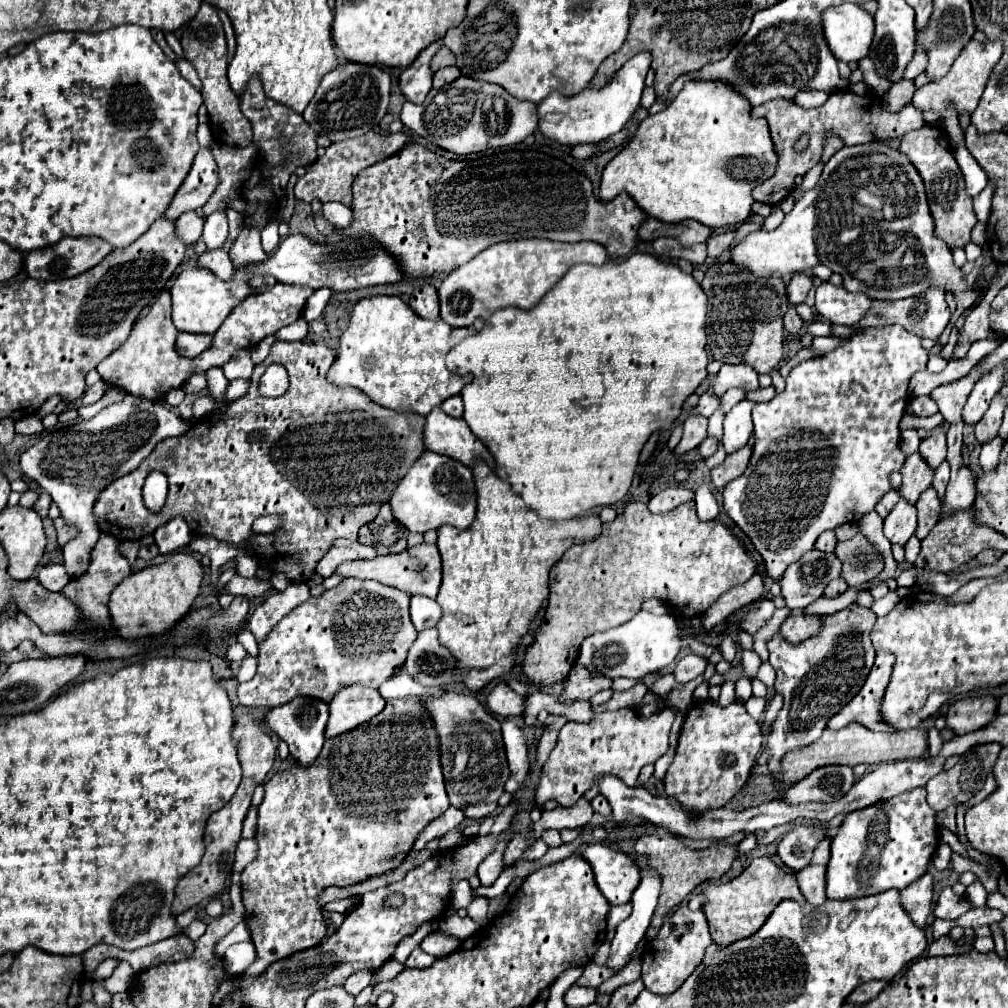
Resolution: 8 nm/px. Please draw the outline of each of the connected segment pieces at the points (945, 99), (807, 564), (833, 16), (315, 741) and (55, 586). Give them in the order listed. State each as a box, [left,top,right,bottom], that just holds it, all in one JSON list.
[[913,40,1003,116],[781,548,841,608],[821,2,873,62],[267,698,329,766],[37,564,69,592]]

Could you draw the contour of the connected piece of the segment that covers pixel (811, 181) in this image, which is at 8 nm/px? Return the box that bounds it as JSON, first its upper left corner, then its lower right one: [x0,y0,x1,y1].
[793,162,823,198]

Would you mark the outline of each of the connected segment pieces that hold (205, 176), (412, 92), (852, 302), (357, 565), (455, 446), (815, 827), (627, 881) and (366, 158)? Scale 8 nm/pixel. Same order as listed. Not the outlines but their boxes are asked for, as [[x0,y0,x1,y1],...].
[[165,148,219,220],[399,40,443,104],[817,282,873,324],[335,544,441,598],[423,406,493,466],[777,824,827,870],[579,842,639,904],[293,130,411,206]]

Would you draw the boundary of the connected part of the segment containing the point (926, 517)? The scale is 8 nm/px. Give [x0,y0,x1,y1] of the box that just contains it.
[915,486,941,540]

